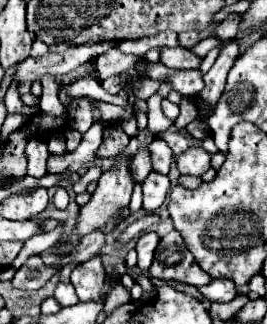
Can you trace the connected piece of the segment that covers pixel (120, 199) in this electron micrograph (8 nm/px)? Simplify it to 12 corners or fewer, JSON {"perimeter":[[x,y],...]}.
{"perimeter":[[119,156],[81,208],[77,230],[109,232],[129,204],[131,160]]}

